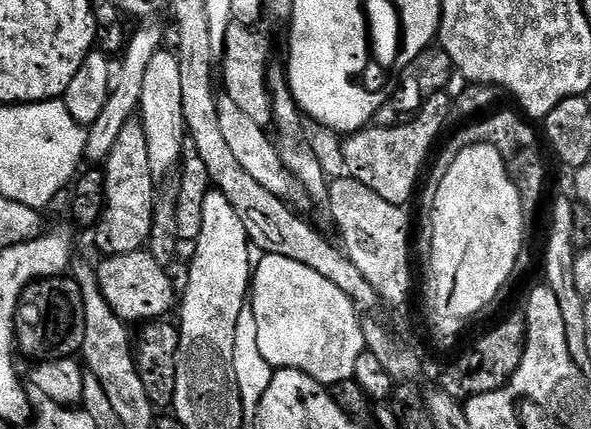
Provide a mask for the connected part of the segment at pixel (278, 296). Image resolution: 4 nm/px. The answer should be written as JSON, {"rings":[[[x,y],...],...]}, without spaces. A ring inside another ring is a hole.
{"rings":[[[263,254],[255,264],[250,308],[257,324],[258,349],[274,369],[300,370],[325,387],[351,380],[355,360],[366,351],[363,322],[351,298],[310,267],[280,255]]]}

